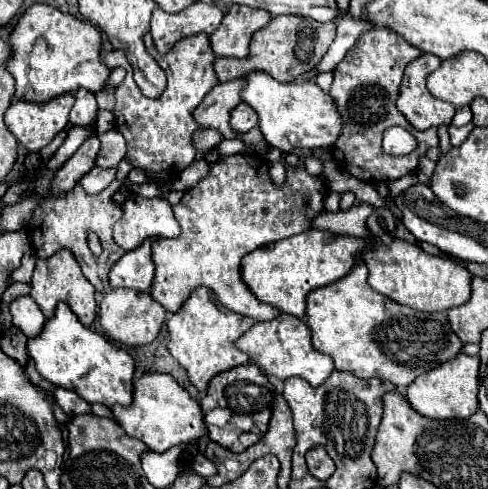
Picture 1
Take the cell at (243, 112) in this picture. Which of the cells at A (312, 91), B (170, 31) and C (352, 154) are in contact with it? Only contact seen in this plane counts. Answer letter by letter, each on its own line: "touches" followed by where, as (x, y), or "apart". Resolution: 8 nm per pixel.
A: touches (253, 110)
B: apart
C: apart

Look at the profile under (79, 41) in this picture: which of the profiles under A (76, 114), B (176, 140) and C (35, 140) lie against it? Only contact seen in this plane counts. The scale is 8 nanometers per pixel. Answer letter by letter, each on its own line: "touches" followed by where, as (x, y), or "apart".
A: touches (85, 88)
B: touches (103, 61)
C: touches (42, 102)

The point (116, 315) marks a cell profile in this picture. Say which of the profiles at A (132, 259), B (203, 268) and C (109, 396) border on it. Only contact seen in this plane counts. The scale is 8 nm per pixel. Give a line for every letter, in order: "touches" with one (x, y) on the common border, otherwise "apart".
A: touches (129, 288)
B: touches (158, 303)
C: touches (112, 341)

